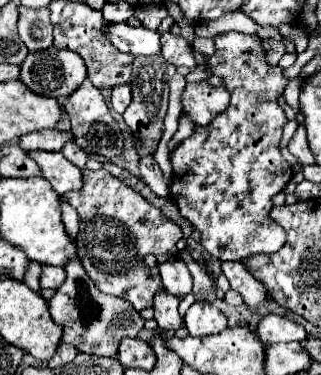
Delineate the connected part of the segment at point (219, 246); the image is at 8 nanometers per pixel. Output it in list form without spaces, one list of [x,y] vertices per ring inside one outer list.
[[[229,31],[215,35],[213,41],[215,53],[207,59],[207,69],[211,71],[211,75],[223,79],[223,87],[231,91],[231,103],[209,125],[197,125],[193,135],[187,137],[181,145],[177,145],[177,149],[171,153],[171,197],[179,205],[181,217],[185,217],[201,233],[201,245],[213,257],[221,261],[239,261],[255,253],[275,253],[285,243],[285,231],[283,227],[271,221],[269,211],[273,207],[271,197],[283,191],[293,177],[293,169],[289,169],[289,163],[279,151],[279,141],[287,123],[285,111],[279,105],[279,97],[287,87],[287,79],[279,65],[269,65],[265,61],[263,39],[259,35],[243,35],[237,31]]]

